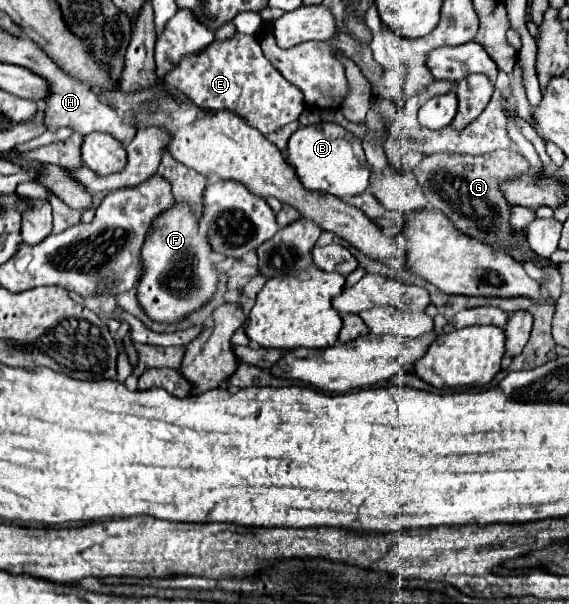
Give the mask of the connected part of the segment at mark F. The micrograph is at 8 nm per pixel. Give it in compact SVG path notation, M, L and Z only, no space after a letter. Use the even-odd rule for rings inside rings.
M175 203L153 221L141 247L143 273L135 287L137 301L151 321L175 325L213 299L219 269L211 261L211 253L209 239L199 231L199 215L189 203Z

